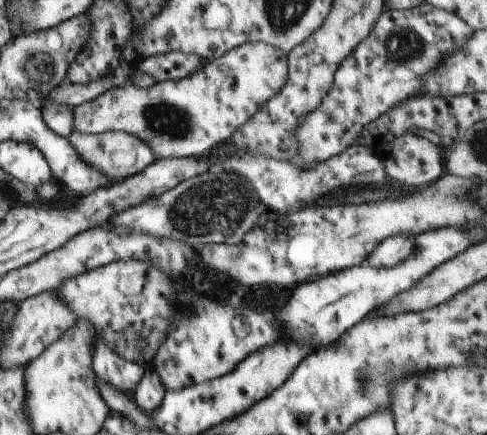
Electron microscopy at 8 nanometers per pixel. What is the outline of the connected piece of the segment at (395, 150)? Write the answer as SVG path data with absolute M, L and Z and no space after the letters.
M412 134L390 140L390 149L384 151L379 159L384 165L386 179L392 179L392 183L398 183L398 187L424 188L444 174L443 150L440 146Z

